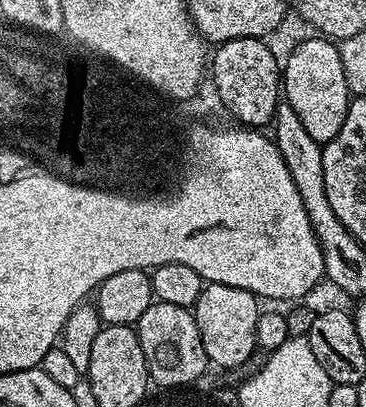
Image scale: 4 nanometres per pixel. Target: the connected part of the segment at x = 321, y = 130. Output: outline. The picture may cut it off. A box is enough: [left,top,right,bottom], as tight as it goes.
[282,38,350,146]

